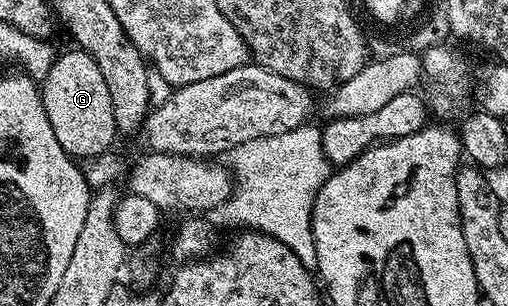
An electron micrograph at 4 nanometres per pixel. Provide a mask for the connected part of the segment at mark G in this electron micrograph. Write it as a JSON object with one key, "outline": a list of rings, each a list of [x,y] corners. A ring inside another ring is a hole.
{"outline":[[[70,47],[65,54],[54,56],[53,66],[47,71],[39,85],[43,107],[47,111],[47,119],[51,119],[51,131],[55,131],[55,139],[59,139],[59,147],[74,159],[97,157],[114,148],[113,140],[119,137],[115,123],[115,111],[111,111],[111,94],[107,91],[107,82],[103,79],[103,71],[99,71],[99,63],[91,59],[81,49]]]}

